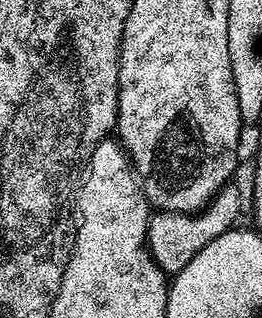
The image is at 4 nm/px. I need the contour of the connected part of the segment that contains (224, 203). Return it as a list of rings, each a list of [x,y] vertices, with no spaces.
[[[234,184],[223,187],[206,207],[196,213],[156,211],[150,215],[147,227],[147,242],[151,256],[164,273],[177,273],[209,242],[234,227],[240,212],[241,192]]]

